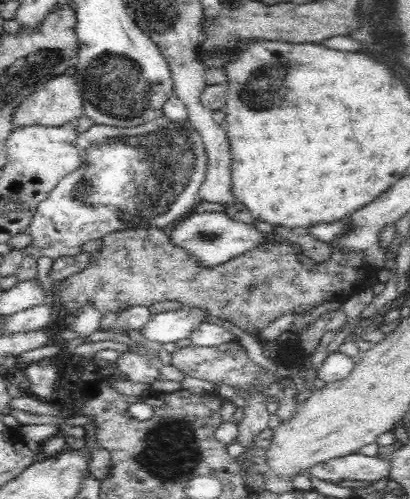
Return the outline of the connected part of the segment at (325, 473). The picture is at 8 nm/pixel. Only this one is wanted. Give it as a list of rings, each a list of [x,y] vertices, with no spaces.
[[[359,451],[350,455],[334,458],[309,469],[310,475],[326,481],[326,483],[338,483],[338,481],[367,481],[373,482],[388,478],[391,463],[378,455],[366,456]]]

